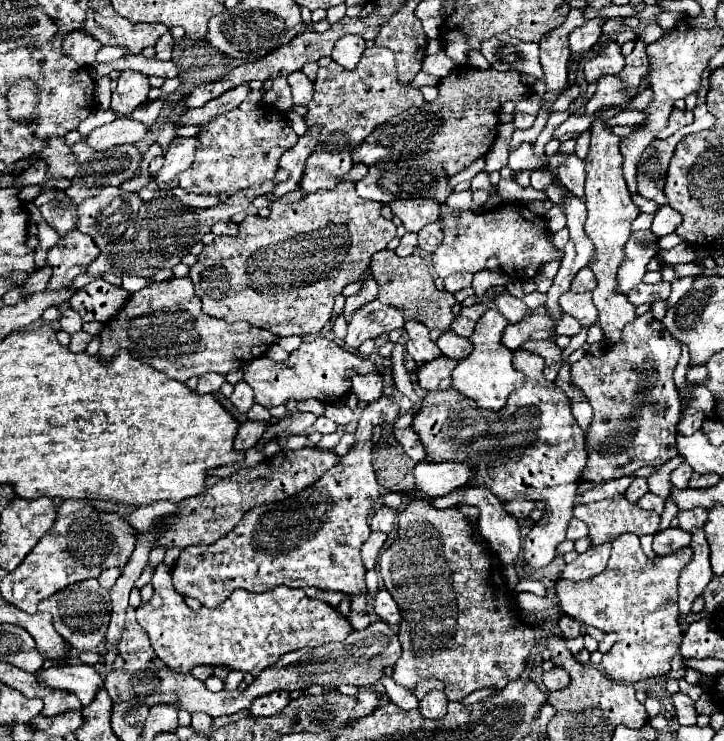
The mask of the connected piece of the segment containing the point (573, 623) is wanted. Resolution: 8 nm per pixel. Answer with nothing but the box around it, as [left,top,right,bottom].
[558,615,580,639]

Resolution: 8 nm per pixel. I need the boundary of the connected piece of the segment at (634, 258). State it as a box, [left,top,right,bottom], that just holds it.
[616,231,656,295]

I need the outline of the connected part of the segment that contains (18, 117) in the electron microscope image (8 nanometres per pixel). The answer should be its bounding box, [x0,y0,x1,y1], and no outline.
[6,77,38,121]

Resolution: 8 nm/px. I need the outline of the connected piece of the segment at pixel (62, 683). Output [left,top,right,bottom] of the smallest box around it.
[36,665,102,705]

